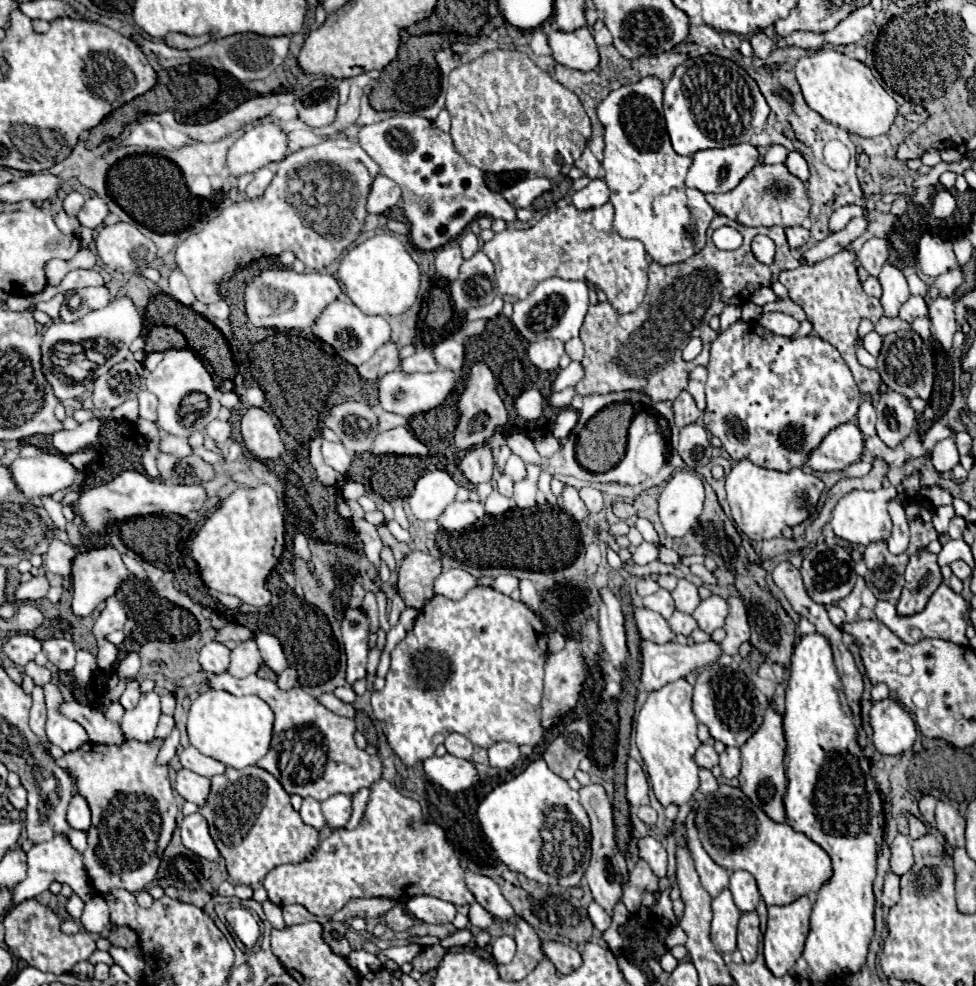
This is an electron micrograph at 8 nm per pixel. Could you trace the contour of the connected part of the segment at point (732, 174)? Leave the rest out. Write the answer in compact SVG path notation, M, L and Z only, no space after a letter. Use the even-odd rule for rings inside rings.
M744 142L728 148L698 150L692 160L686 176L688 188L698 188L704 194L730 192L756 166L758 150Z

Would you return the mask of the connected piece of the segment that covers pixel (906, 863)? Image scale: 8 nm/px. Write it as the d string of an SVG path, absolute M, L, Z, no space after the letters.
M898 834L890 846L890 870L898 876L910 872L914 860L912 860L912 846L910 838L904 834Z

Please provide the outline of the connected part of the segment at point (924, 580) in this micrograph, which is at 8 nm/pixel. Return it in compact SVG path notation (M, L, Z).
M924 548L910 556L910 562L906 566L904 592L896 604L896 610L902 616L920 612L920 608L924 608L924 604L930 600L932 592L940 586L942 572L936 558L936 554Z

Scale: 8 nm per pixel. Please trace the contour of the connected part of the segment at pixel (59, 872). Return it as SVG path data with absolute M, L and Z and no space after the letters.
M56 836L56 840L50 840L50 842L44 842L44 844L36 844L36 846L30 848L30 852L28 852L28 874L12 890L12 906L42 894L44 890L48 890L50 882L54 882L54 880L58 880L62 884L68 884L84 902L88 902L92 898L92 896L88 896L88 876L84 876L82 856L70 846L66 836Z

